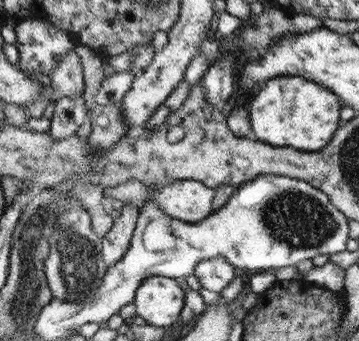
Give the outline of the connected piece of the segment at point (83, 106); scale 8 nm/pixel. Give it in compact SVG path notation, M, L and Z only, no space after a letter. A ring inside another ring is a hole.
M81 95L55 98L53 117L50 120L48 134L52 138L69 138L87 118L87 104Z

